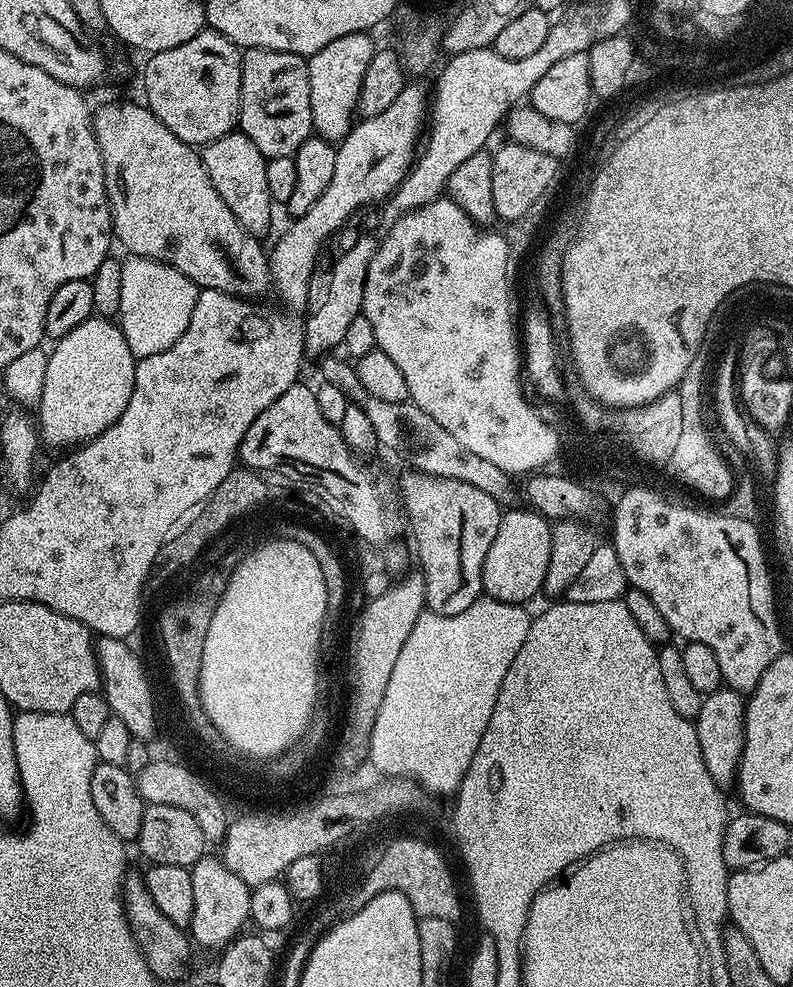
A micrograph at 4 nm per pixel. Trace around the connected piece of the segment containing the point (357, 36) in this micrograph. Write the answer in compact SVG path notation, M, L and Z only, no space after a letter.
M368 32L346 34L342 38L334 38L334 42L307 57L312 127L315 135L323 140L339 142L352 129L358 112L356 103L362 90L362 78L366 78L366 66L370 66L370 58L374 58L378 47L377 41L372 41L370 37Z

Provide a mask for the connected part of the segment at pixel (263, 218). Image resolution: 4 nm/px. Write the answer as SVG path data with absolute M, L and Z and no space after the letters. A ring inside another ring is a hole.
M233 130L227 132L222 138L211 140L203 145L202 155L206 174L210 174L210 182L214 182L214 190L222 194L222 202L230 206L230 214L242 222L242 226L257 238L263 237L263 232L272 224L272 208L274 201L270 194L270 186L266 186L266 166L268 160L246 138L243 132Z

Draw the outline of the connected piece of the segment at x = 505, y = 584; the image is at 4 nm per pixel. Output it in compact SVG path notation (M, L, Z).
M527 506L515 508L501 515L498 534L494 534L486 562L482 562L483 595L489 600L527 605L528 600L541 595L544 587L546 566L550 566L552 524Z

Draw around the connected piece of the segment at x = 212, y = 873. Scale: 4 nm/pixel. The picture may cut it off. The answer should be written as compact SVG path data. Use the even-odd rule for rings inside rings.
M215 855L201 856L190 871L194 882L194 914L190 925L190 936L197 945L204 948L223 949L241 935L240 928L250 920L250 898L252 889L234 870L230 870ZM213 856L213 857L212 857ZM197 940L197 941L196 941Z

